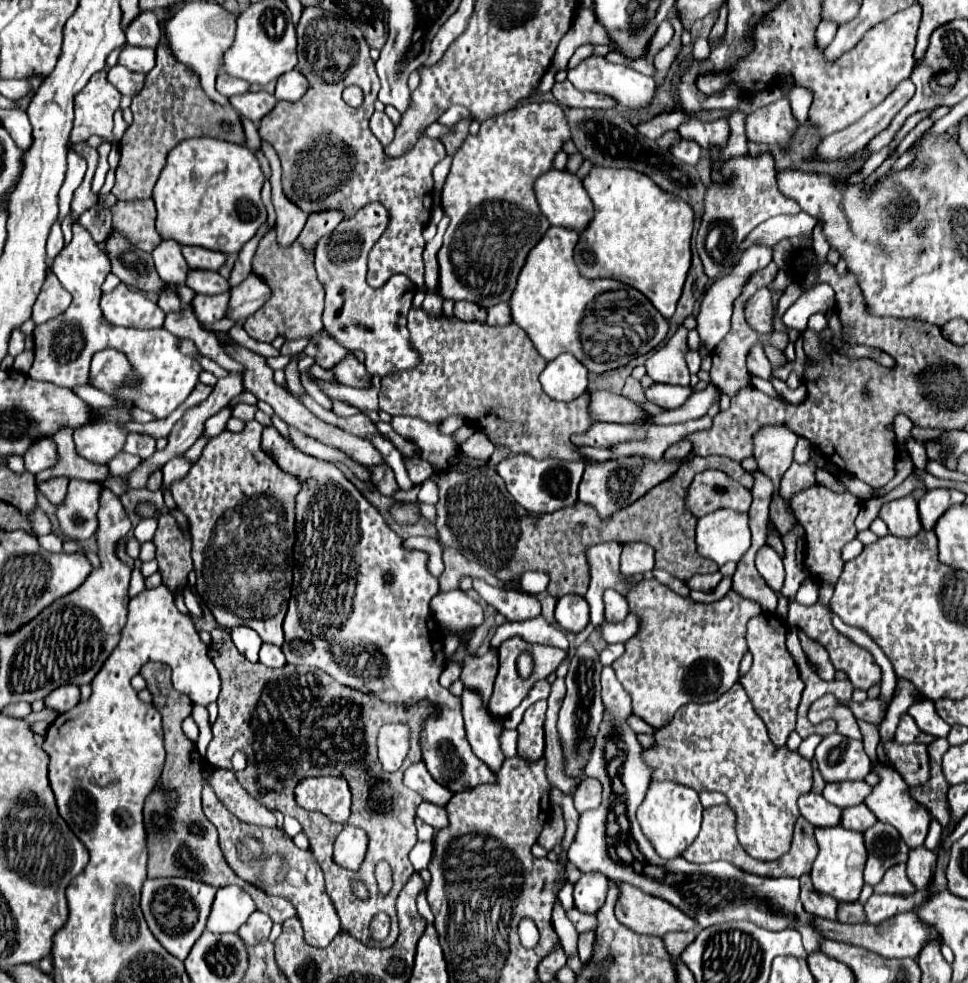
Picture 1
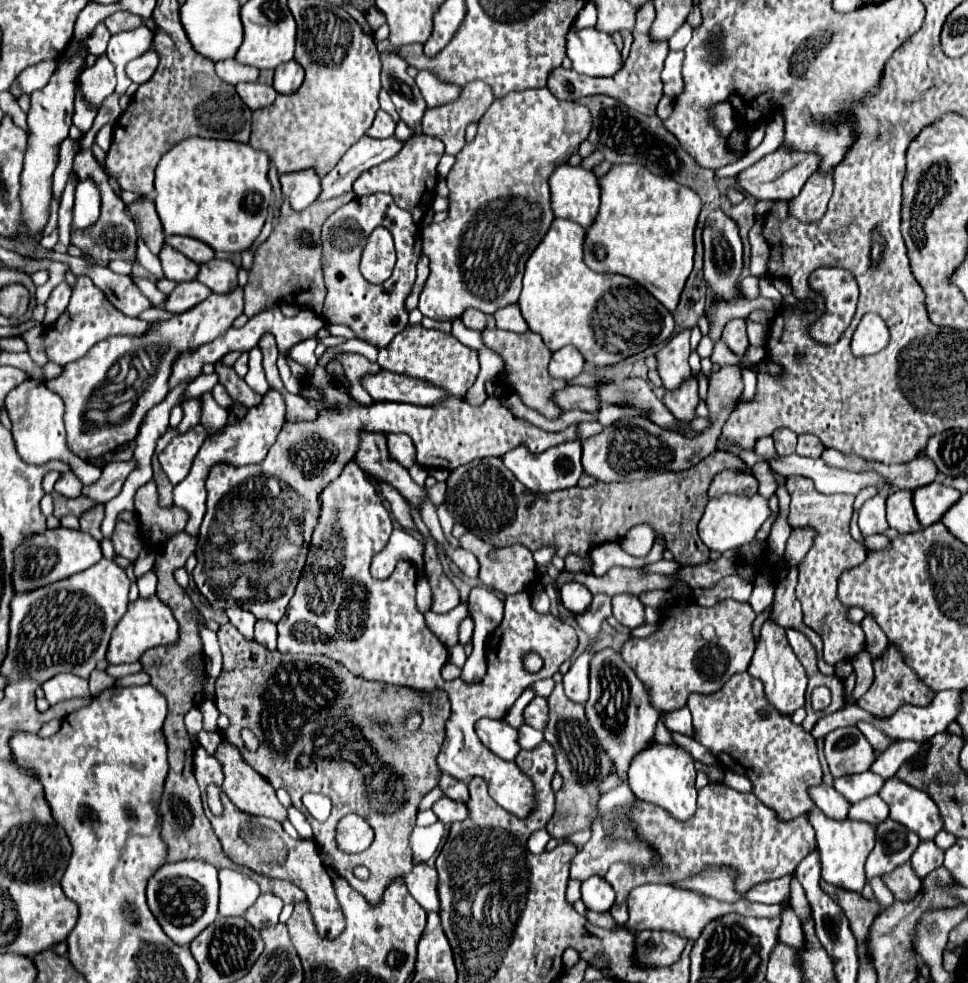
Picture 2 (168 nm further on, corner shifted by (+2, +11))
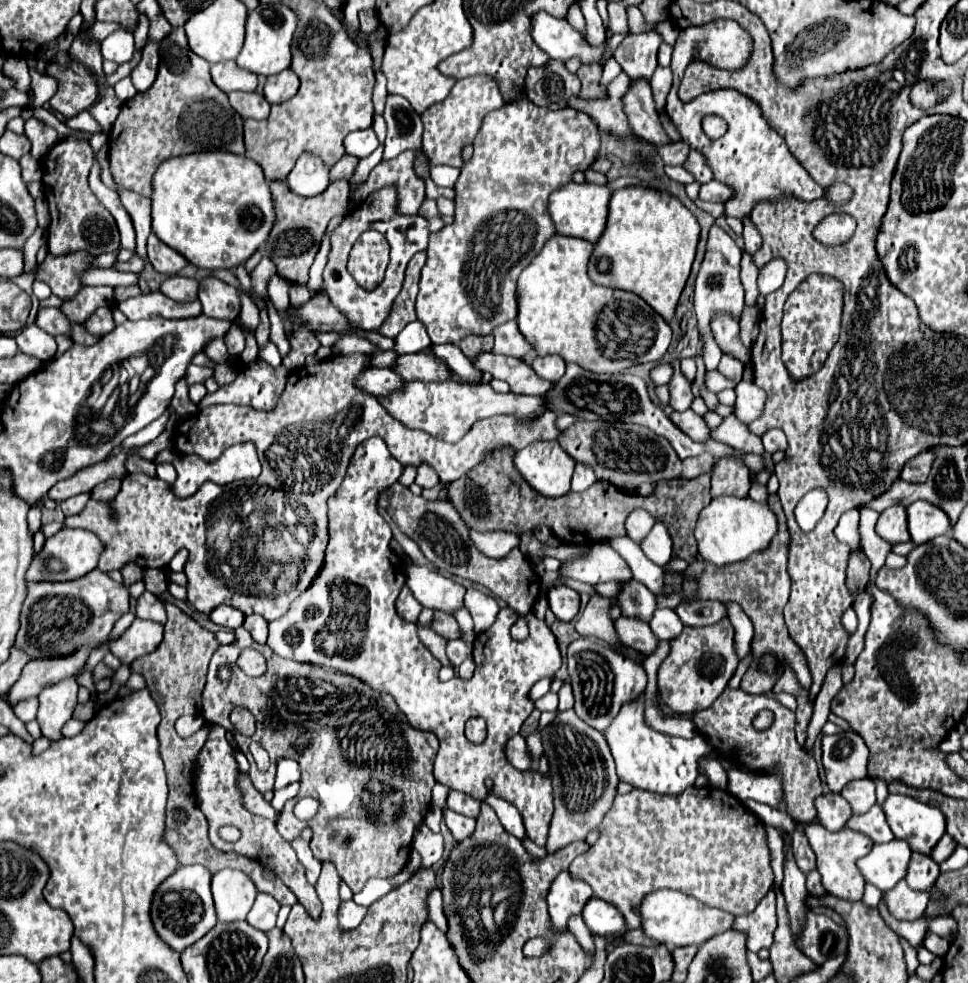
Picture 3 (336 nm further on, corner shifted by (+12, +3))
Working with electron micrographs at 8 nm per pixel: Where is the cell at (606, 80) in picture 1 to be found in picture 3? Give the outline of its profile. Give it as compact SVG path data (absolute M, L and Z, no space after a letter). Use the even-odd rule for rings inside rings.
M547 13L533 15L533 41L551 57L559 61L569 61L577 57L581 65L601 65L607 51L615 51L625 35L613 35L599 47L587 43L587 39L573 29L565 19L553 19Z

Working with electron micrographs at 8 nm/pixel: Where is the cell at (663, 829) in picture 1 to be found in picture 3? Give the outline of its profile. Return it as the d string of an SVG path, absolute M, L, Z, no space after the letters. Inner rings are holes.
M643 699L637 703L637 707L625 707L625 711L621 711L621 715L617 715L617 719L611 723L609 731L605 731L605 737L617 763L619 779L635 789L659 795L679 795L691 787L699 773L697 759L709 753L709 743L705 743L705 739L699 735L693 739L683 739L663 735L647 727L643 721Z

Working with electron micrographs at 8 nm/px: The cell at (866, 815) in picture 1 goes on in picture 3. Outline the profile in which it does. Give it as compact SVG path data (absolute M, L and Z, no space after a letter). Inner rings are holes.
M873 805L867 813L853 815L847 821L847 827L853 831L859 831L859 833L865 833L875 843L887 843L893 839L893 833L885 821L885 813L881 811L879 805Z

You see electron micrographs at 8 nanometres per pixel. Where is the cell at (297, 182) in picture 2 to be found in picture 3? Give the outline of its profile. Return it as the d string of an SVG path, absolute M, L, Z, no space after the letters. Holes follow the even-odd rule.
M305 153L301 155L293 171L287 175L285 183L295 195L311 197L327 189L327 175L329 175L329 167L325 167L321 159L317 159L315 155Z

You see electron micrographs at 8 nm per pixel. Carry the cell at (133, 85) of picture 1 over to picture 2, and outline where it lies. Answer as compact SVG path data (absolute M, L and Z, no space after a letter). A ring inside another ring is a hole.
M149 49L143 57L137 57L135 61L131 61L131 63L127 65L127 75L129 75L129 79L131 79L133 83L141 85L141 83L145 83L147 79L151 79L151 75L153 75L155 69L157 69L157 65L159 65L159 55L157 55L155 49Z

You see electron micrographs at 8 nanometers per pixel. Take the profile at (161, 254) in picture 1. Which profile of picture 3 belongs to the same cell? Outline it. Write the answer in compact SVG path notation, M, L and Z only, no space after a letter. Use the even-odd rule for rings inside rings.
M175 275L175 277L167 277L161 283L159 291L175 301L193 301L193 299L197 299L197 287L199 287L197 279Z

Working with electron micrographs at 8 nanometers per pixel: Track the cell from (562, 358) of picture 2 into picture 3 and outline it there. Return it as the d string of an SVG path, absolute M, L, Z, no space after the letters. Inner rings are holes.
M547 355L547 357L535 357L531 363L535 373L545 381L559 381L565 375L565 361L559 355Z

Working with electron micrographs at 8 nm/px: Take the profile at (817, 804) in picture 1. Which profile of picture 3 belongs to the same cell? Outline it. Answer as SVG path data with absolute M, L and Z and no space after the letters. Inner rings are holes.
M825 793L815 799L815 809L817 809L817 821L827 829L827 831L839 831L845 827L847 819L851 817L851 807L845 805L841 795L837 793Z

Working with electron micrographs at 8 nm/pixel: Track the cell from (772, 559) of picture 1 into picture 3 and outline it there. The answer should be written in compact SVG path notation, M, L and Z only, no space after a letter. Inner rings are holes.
M751 473L751 488L749 490L749 497L751 497L753 500L757 502L763 502L766 503L768 499L768 492L767 492L767 487L764 485L757 484L755 482L755 476L757 473Z

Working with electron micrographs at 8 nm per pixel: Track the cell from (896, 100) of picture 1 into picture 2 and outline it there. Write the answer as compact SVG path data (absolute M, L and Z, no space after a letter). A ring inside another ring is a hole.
M777 149L769 155L765 155L761 161L755 165L743 169L737 177L735 183L741 191L753 195L755 199L785 199L791 201L793 197L799 195L801 187L817 171L819 157L813 153L797 153L797 151L787 151L787 149Z

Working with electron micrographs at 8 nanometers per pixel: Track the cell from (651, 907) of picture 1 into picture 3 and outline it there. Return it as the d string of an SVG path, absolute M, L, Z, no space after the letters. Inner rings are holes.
M659 889L659 891L645 895L645 899L641 901L639 913L643 919L641 929L645 931L645 935L649 939L655 939L665 945L675 945L675 947L701 945L701 943L705 943L705 939L711 939L713 935L719 935L721 931L731 929L735 923L735 915L731 915L723 909L707 907L701 901L697 901L695 897L689 897L681 891L669 891L669 889ZM649 923L653 923L655 927L647 927Z

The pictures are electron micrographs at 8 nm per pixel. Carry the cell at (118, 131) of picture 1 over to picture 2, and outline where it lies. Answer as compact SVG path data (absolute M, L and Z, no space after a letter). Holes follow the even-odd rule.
M141 25L139 29L133 29L133 31L121 31L111 37L107 55L109 55L111 63L115 65L116 93L124 95L132 83L127 76L122 76L125 73L125 65L129 61L141 57L151 47L151 41L153 41L153 33L145 25Z

